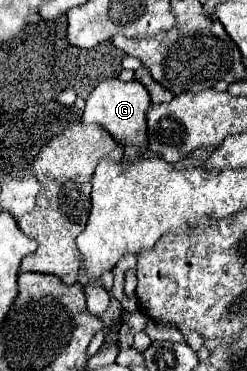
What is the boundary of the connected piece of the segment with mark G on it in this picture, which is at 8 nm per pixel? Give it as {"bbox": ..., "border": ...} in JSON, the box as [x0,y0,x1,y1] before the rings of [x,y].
{"bbox":[82,78,150,162],"border":[[[118,78],[102,80],[86,98],[86,108],[82,120],[88,124],[104,126],[110,136],[124,148],[124,162],[138,160],[138,154],[146,150],[146,110],[150,108],[150,96],[146,88],[138,82],[122,82]]]}

